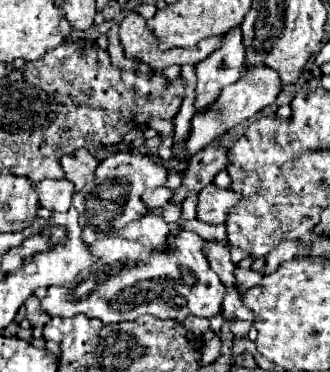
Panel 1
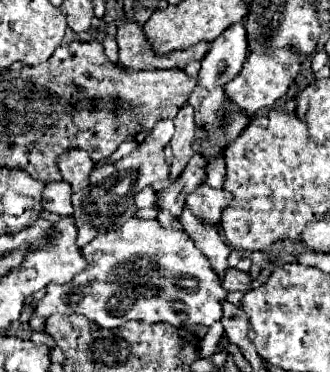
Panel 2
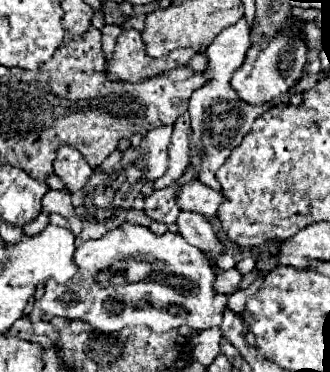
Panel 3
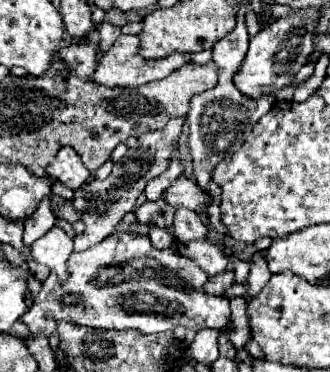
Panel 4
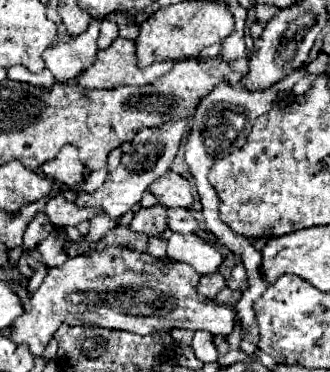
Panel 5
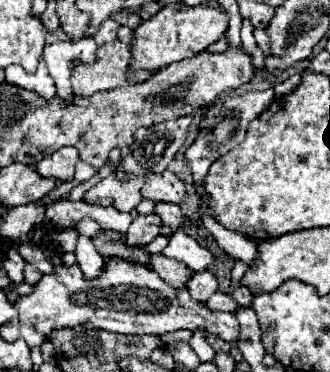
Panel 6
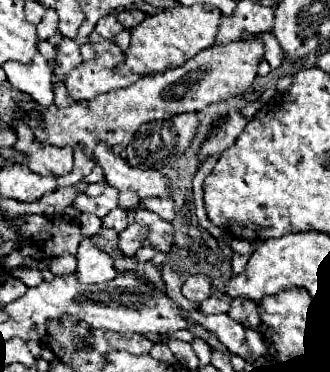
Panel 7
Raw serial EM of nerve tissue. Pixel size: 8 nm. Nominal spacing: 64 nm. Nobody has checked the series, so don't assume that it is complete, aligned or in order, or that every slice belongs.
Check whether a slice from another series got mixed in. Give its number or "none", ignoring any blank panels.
none

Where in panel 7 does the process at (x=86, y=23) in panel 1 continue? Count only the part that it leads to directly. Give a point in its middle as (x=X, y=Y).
(x=71, y=16)

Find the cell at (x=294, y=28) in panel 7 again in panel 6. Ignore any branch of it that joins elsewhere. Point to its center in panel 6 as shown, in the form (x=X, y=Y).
(x=305, y=18)

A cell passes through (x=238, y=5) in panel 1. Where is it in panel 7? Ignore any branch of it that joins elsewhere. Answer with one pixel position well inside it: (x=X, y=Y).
(x=168, y=38)

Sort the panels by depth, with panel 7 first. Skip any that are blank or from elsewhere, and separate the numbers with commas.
7, 6, 5, 4, 3, 2, 1

